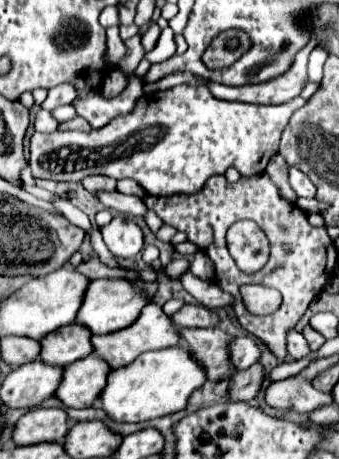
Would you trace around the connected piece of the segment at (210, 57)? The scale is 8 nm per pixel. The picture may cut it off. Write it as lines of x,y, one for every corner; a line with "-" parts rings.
227,30
227,32
221,32
219,36
213,38
209,48
203,52
203,62
209,68
225,68
225,66
231,66
235,60
239,60
239,50
237,52
223,52
223,38
235,36
235,34
237,34
235,30

